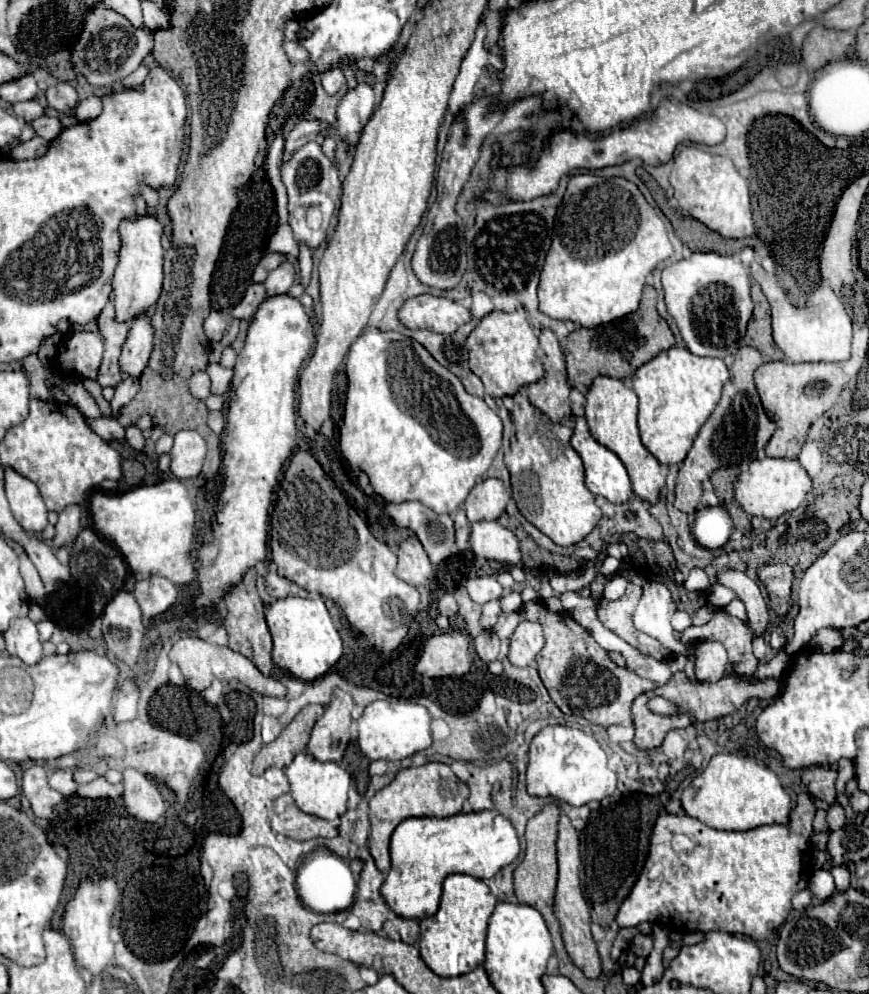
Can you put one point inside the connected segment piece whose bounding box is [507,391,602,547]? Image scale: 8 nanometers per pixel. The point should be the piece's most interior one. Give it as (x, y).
(547, 477)

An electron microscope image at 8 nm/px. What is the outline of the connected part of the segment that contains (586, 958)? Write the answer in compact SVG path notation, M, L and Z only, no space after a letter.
M566 815L560 817L558 821L558 839L556 839L556 851L558 851L558 887L556 887L556 901L554 901L554 913L560 921L562 927L562 939L566 945L566 951L570 959L574 961L576 967L582 969L586 977L600 977L602 965L600 965L600 955L596 949L596 943L590 935L590 909L584 901L582 889L580 889L580 879L578 879L578 869L580 869L580 843L578 843L578 833L572 827L570 819Z

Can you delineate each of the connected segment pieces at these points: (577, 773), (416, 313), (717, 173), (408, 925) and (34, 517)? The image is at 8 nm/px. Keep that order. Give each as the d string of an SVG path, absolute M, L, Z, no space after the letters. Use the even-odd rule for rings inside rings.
M548 725L532 739L526 779L530 795L552 795L574 807L600 801L616 791L616 773L608 769L600 743L592 735L566 725Z
M434 295L408 299L398 317L410 329L434 329L436 333L454 333L460 325L472 321L470 309L458 301Z
M682 145L682 149L674 159L670 185L674 189L674 197L678 199L682 211L698 219L706 227L718 231L722 237L744 239L754 235L748 181L736 171L734 163L728 157L712 155L702 149Z
M394 917L392 921L386 921L383 925L389 938L393 940L402 940L404 943L416 945L420 937L420 927L416 919L402 919Z
M12 467L5 468L5 493L16 521L32 533L42 533L48 525L48 509L38 487Z

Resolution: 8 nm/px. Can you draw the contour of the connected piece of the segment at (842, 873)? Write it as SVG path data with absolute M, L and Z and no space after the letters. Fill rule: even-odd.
M844 865L834 867L830 873L834 877L834 885L836 885L838 891L846 891L850 887L850 873L848 873L848 869Z

